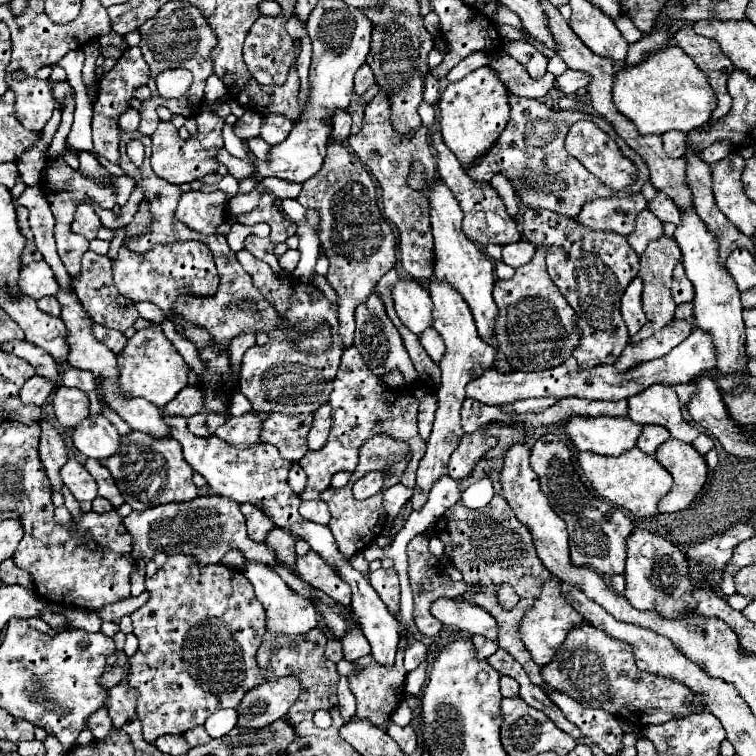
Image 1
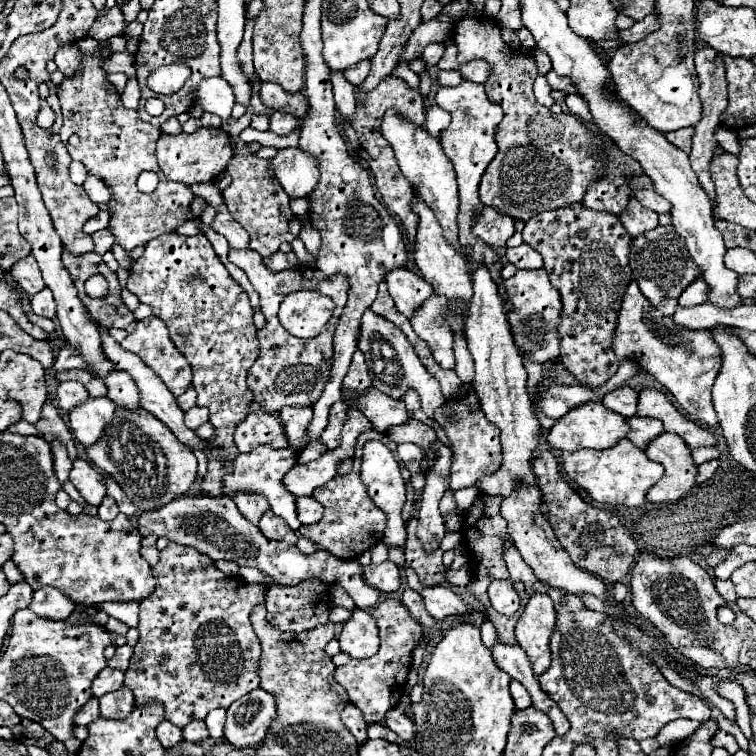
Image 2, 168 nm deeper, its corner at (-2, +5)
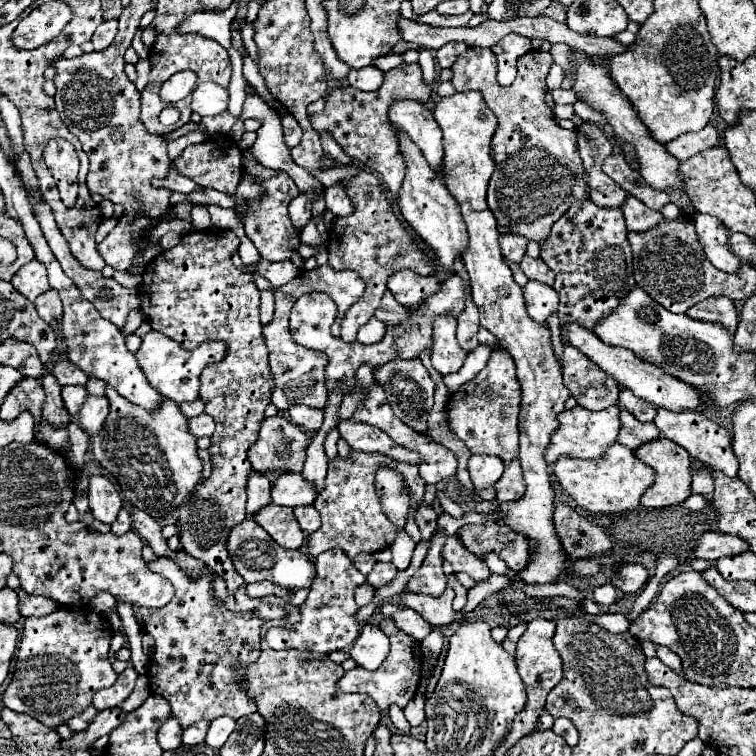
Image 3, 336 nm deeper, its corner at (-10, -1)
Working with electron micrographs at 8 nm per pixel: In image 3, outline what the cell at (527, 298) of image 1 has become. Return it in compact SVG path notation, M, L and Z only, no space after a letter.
M529 281L523 287L523 295L525 295L525 305L527 305L527 313L533 321L547 325L547 319L557 311L559 307L559 295L553 287L539 283L539 281Z

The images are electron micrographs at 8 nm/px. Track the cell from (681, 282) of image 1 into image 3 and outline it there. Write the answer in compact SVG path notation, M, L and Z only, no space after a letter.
M711 297L711 299L699 301L695 307L687 311L687 315L701 321L723 323L731 327L731 333L735 333L735 327L737 327L737 311L733 301L727 297Z

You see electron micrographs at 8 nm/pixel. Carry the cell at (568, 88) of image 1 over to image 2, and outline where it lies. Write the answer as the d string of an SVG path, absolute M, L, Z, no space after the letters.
M549 71L549 73L547 73L547 83L549 83L549 87L555 89L555 91L563 91L563 93L575 91L573 85L571 85L571 81L565 79L565 77L559 77L555 71Z

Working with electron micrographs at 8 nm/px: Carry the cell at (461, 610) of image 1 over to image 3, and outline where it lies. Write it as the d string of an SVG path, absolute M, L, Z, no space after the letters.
M449 587L439 597L431 597L431 595L423 595L423 593L403 593L401 603L409 609L415 609L427 623L431 623L435 627L451 625L455 619L455 611L451 607L453 591Z

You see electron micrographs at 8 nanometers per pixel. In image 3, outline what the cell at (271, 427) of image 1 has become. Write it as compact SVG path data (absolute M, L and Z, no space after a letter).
M291 407L289 411L289 417L291 421L301 427L303 431L317 431L321 427L321 421L323 421L323 411L321 409L311 409L311 407Z

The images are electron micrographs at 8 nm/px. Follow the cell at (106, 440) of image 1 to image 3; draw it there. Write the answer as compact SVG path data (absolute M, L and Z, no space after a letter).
M89 395L79 411L79 425L85 433L97 435L109 415L109 403L107 397L95 397Z

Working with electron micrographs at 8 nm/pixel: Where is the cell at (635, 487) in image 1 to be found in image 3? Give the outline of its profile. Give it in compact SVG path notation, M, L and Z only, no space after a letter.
M619 443L607 449L607 455L601 459L579 461L563 457L555 463L553 473L561 487L577 501L577 505L593 513L631 511L641 505L641 495L655 483L655 471L643 461L635 459L635 453Z

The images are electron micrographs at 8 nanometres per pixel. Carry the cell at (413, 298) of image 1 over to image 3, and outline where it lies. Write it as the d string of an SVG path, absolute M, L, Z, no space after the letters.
M409 269L393 273L387 287L391 289L393 297L407 309L419 309L429 295L435 295L441 289L439 281L433 275L423 277Z

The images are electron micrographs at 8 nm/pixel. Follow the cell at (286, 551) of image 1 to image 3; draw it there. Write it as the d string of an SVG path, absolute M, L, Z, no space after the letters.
M267 505L263 511L257 511L253 519L285 549L299 549L303 545L303 531L293 515L291 507L281 505Z

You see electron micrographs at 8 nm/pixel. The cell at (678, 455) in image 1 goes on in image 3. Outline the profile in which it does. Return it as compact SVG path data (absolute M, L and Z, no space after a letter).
M655 439L651 443L647 443L645 447L635 449L635 455L649 467L655 469L657 477L655 483L643 493L641 505L651 507L651 509L659 509L659 507L671 507L671 505L679 505L683 503L689 495L691 495L691 457L687 455L687 451L683 451L683 447L679 447L677 443L673 443L671 439Z

